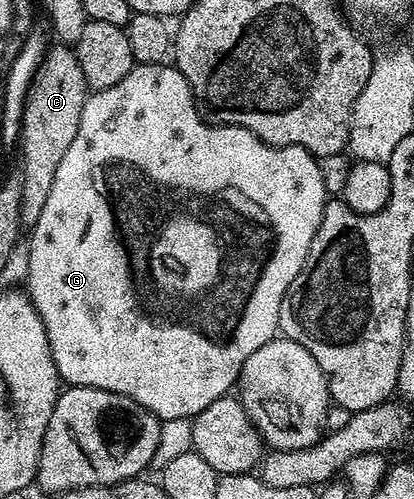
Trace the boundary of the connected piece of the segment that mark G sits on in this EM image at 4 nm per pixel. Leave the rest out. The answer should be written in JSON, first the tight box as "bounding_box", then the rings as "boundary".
{"bounding_box":[25,64,328,422],"boundary":[[[136,64],[129,76],[113,84],[113,88],[88,93],[81,124],[77,124],[77,136],[73,136],[65,160],[57,164],[57,176],[53,176],[53,188],[49,188],[45,209],[37,216],[37,224],[29,230],[31,251],[27,254],[25,290],[45,324],[53,364],[60,379],[67,386],[101,388],[105,392],[129,396],[163,422],[194,418],[201,408],[209,408],[213,400],[224,397],[230,391],[227,389],[238,383],[245,360],[249,360],[261,344],[276,337],[281,300],[289,284],[297,280],[305,256],[309,256],[309,244],[313,244],[313,236],[317,236],[328,201],[319,159],[314,154],[300,146],[270,146],[245,128],[208,122],[199,113],[185,76],[181,76],[174,65]]]}

